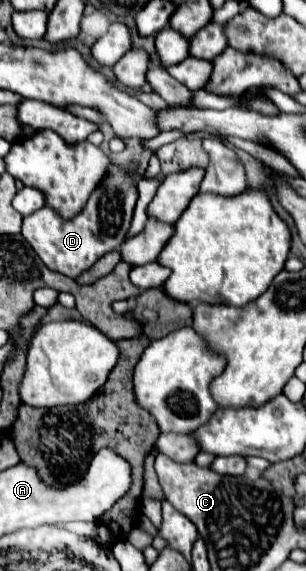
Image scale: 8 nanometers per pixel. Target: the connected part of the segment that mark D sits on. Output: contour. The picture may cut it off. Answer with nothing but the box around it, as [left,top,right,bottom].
[21,163,139,279]

